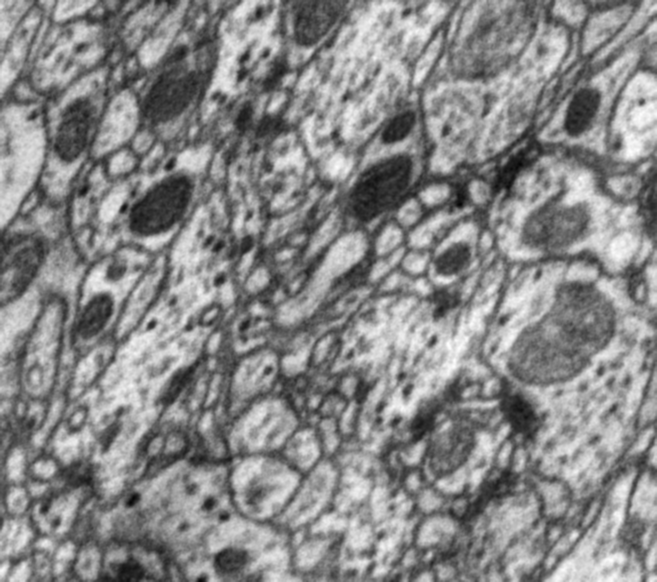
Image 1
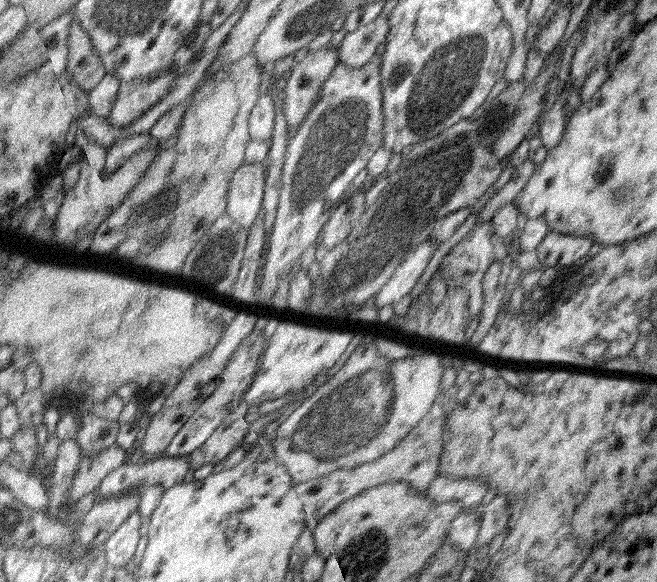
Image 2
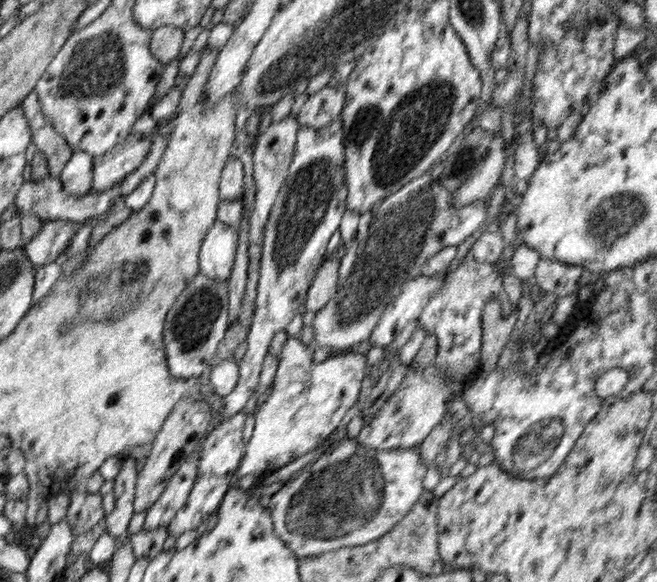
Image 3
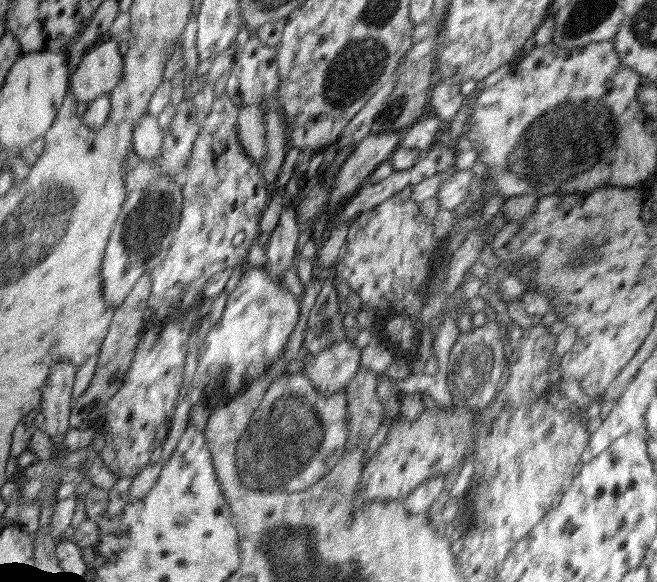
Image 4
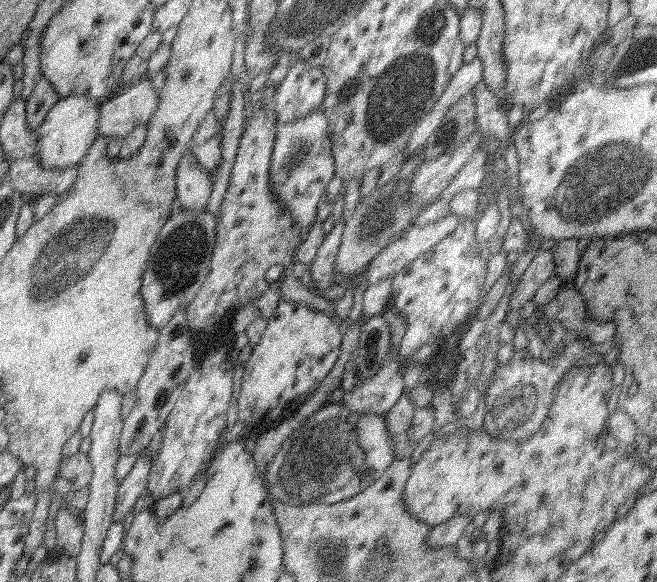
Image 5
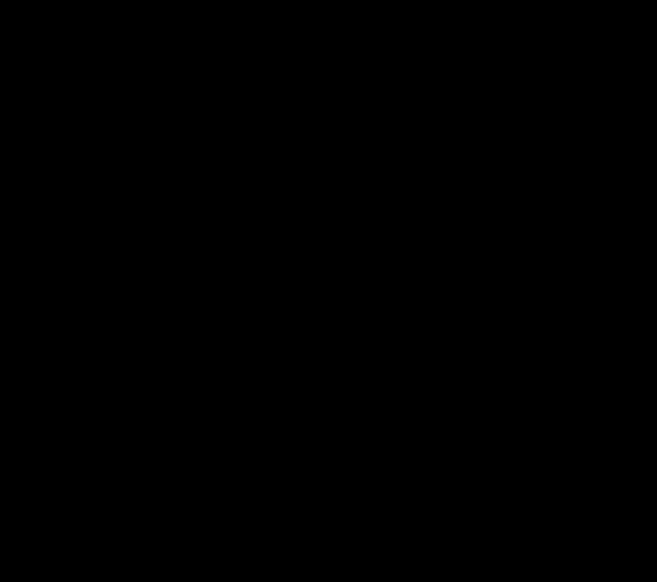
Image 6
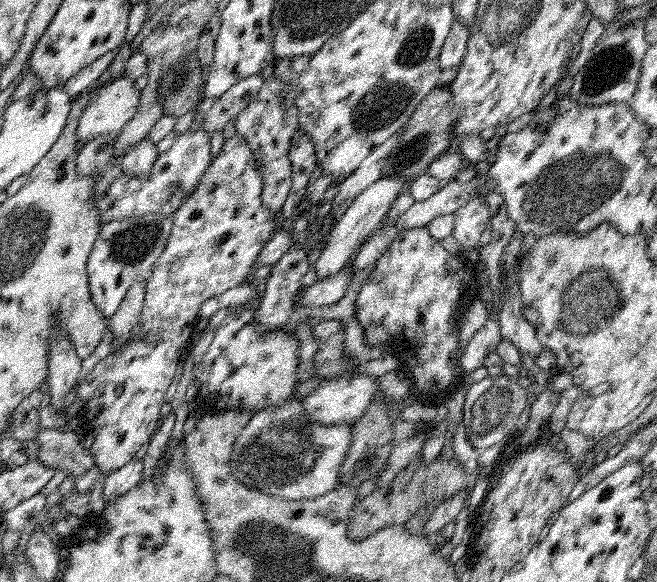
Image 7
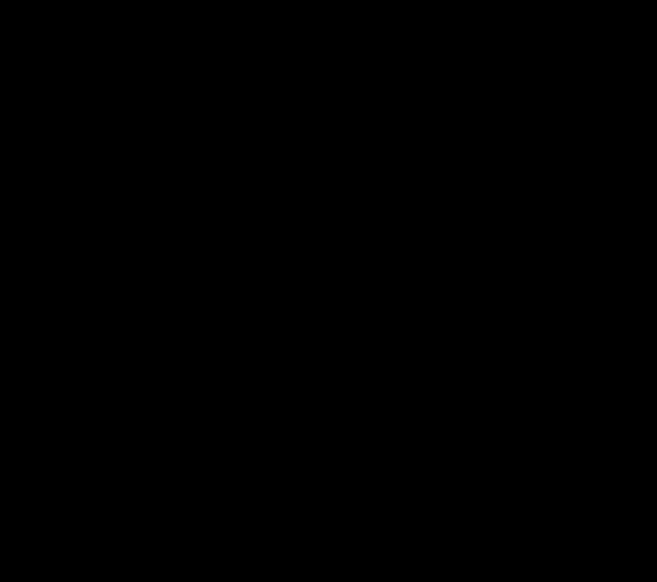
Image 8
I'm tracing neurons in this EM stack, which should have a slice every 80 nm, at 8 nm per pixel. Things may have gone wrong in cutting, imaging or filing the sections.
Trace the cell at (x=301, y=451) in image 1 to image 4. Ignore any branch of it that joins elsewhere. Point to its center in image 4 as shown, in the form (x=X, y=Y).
(x=334, y=369)

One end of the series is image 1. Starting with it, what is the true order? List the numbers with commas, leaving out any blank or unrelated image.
1, 7, 4, 5, 3, 2

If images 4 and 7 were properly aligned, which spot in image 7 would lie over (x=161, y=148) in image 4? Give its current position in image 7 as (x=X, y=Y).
(x=158, y=178)

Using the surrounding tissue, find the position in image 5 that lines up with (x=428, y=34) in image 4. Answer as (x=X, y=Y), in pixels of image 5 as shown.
(x=473, y=61)

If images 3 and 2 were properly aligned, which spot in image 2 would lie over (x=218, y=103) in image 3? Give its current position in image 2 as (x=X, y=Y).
(x=251, y=42)

